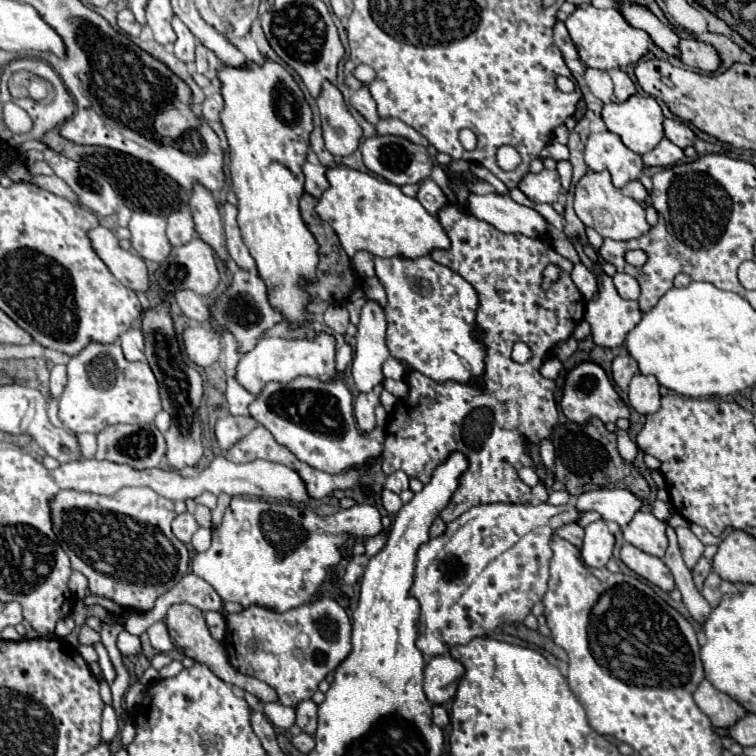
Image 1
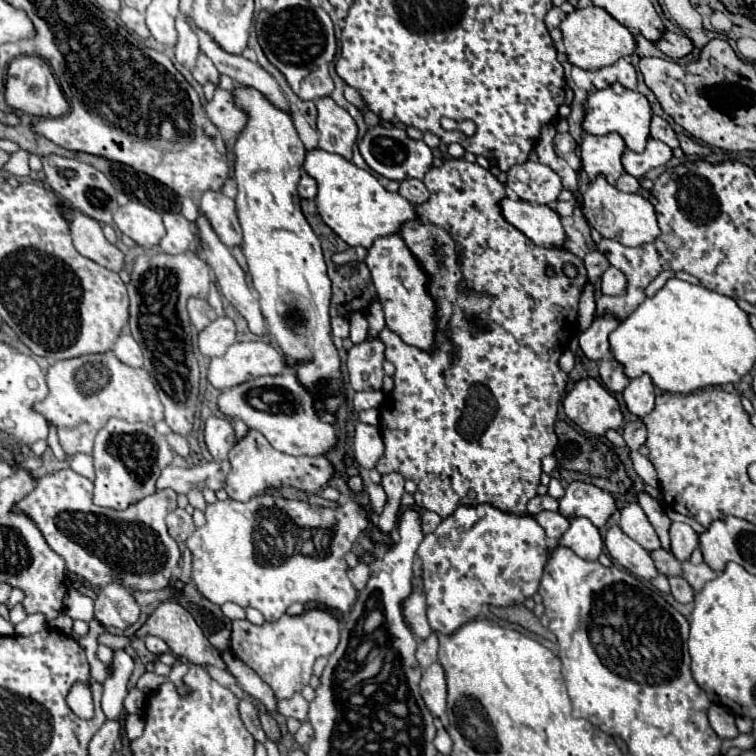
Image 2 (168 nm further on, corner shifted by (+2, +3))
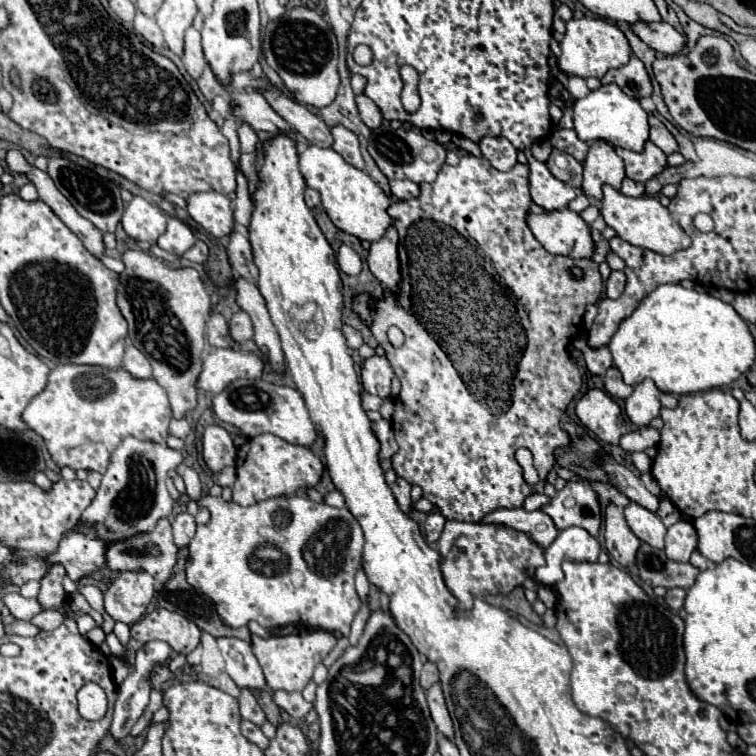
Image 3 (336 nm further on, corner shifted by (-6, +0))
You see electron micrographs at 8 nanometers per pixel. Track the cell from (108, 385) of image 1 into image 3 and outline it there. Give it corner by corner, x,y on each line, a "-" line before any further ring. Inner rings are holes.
60,364
56,366
48,376
48,386
30,400
26,406
22,420
44,438
48,452
56,466
70,466
72,470
84,468
84,470
96,470
100,474
108,468
110,452
120,444
122,436
130,434
134,438
152,440
152,442
166,442
168,436
168,424
172,420
170,404
166,390
154,380
138,380
130,376
124,368
112,370
102,366
76,366
76,364

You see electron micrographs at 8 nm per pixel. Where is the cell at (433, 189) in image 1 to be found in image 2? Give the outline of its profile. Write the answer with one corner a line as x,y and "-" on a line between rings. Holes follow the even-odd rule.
404,179
404,181
400,181
398,193
400,193
404,199
408,199
412,205
424,203
424,201
430,197
428,189
426,189
424,183
418,181
418,179

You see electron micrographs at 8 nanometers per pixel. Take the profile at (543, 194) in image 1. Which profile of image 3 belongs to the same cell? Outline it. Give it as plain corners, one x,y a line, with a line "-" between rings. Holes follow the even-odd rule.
530,149
525,150
524,153
530,166
528,182
530,182
530,196
534,204
538,204
544,210
566,208
568,202
576,196
574,188
570,188
568,184
562,184
562,180
554,180
546,164
534,160

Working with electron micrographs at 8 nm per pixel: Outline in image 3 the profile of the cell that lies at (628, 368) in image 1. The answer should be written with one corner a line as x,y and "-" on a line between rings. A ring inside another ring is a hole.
608,368
606,370
606,374
604,374
604,388
606,388
606,392
612,396
612,398
628,398
630,396
630,392
632,392
632,386
628,386
628,384
624,384
624,380
622,380
622,374
618,372
618,368

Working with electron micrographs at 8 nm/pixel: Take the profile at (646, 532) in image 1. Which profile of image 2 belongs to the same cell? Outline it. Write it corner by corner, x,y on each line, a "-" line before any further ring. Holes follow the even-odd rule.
628,503
620,513
622,515
620,515
618,525
628,537
632,537
636,543
640,543
646,551
654,551
660,547
660,539
638,503

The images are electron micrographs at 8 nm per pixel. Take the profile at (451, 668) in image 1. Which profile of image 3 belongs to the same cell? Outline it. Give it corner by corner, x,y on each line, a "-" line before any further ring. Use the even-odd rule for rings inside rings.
440,682
432,684
432,686
426,690
426,698
428,698
428,706
430,706
432,720
434,720
434,724
438,726
438,730
440,730
444,736
454,738
452,718
450,718
450,714
448,714
446,700
444,700
444,696
442,696
442,684
440,684

